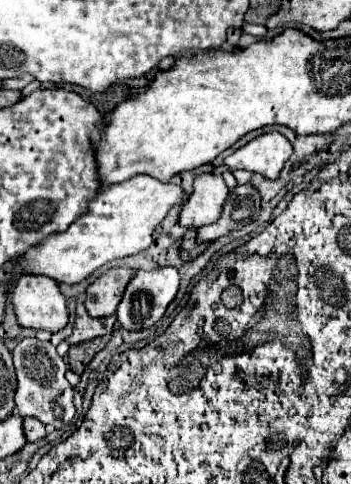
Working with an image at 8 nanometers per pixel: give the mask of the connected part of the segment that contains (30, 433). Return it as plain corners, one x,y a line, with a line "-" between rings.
26,417
24,419
24,433
26,433
26,439
30,443
36,443
36,441
40,441
40,439
46,437
46,427
38,419

